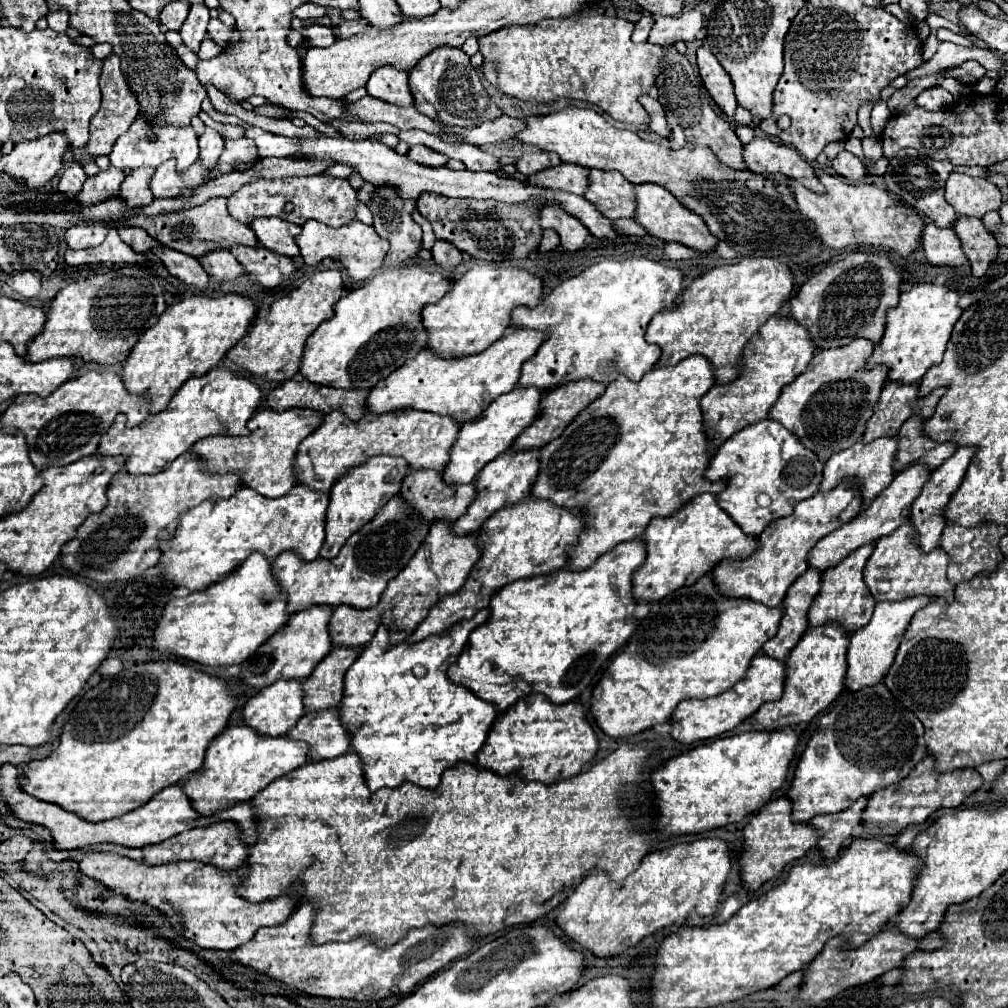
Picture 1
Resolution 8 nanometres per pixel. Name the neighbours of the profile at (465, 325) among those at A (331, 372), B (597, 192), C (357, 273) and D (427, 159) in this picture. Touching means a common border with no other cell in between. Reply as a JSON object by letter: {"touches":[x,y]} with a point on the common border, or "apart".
{"A":{"touches":[430,304]},"B":"apart","C":"apart","D":"apart"}

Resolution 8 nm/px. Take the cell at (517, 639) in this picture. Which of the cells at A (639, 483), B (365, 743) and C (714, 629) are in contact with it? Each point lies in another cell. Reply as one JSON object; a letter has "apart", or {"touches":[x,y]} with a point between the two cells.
{"A":{"touches":[603,553]},"B":{"touches":[456,660]},"C":{"touches":[616,652]}}

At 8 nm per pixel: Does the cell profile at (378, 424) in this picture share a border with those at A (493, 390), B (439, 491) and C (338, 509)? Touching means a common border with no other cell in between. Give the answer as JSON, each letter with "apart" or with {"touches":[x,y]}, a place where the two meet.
{"A":{"touches":[417,409]},"B":{"touches":[426,468]},"C":{"touches":[366,460]}}

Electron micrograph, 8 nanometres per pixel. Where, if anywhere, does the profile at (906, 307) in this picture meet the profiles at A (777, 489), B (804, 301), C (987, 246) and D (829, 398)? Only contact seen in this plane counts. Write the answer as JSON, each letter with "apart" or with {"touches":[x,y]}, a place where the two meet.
{"A":"apart","B":{"touches":[886,316]},"C":"apart","D":{"touches":[877,364]}}

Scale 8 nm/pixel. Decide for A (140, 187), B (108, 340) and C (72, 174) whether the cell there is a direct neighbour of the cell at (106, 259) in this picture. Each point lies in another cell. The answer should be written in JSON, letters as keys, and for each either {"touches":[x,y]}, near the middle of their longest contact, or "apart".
{"A":"apart","B":{"touches":[123,266]},"C":"apart"}

